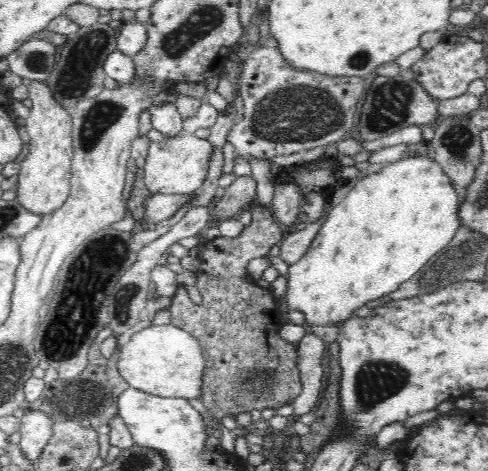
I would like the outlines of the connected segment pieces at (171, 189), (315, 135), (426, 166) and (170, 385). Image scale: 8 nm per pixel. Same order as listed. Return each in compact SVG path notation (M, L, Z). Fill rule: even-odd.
M182 133L174 138L152 139L148 144L146 164L142 170L142 182L152 195L167 196L169 194L196 192L208 174L210 151L211 146L205 139L196 135Z
M273 38L260 40L260 44L250 48L245 58L241 82L238 84L238 101L240 118L234 121L226 131L226 142L232 146L234 158L272 158L278 155L289 155L302 150L312 150L318 146L334 144L352 126L358 100L364 92L364 80L360 77L342 77L342 80L332 80L316 74L308 74L303 70L295 70L281 58Z
M412 155L384 164L380 172L364 176L336 206L328 210L308 248L298 260L289 264L286 290L280 296L274 294L273 302L276 306L284 304L288 310L302 312L304 327L341 325L350 320L358 308L396 290L420 267L425 268L428 260L437 258L438 253L449 247L459 229L455 214L458 201L452 181L434 159Z
M170 324L150 325L134 332L121 346L116 370L124 382L138 391L160 396L192 400L202 397L205 361L199 342L185 330Z

